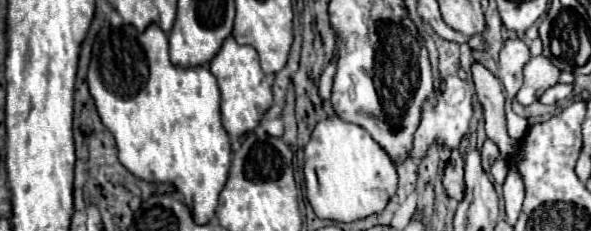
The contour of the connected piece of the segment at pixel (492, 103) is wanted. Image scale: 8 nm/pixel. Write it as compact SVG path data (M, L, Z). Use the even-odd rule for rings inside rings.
M481 62L471 64L471 76L473 76L473 82L475 82L477 98L483 106L487 138L493 140L499 146L501 156L505 160L509 160L517 150L517 140L509 138L509 134L507 134L503 86L501 86L499 78L493 76Z

